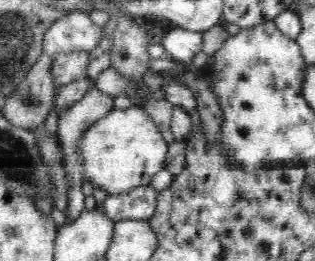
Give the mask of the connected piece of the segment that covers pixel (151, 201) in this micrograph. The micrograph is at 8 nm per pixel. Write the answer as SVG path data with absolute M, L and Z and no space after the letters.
M151 185L130 189L130 193L109 195L102 204L105 214L112 221L133 219L151 221L155 217L158 193Z

